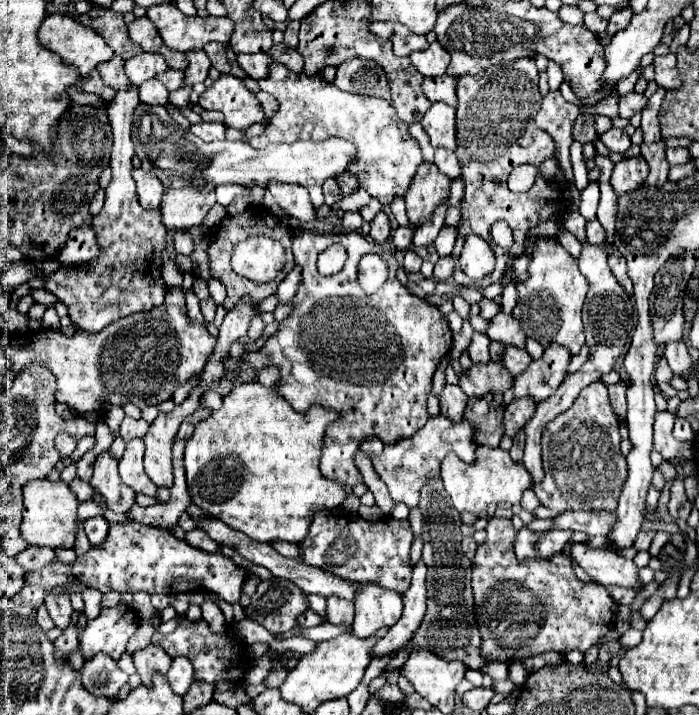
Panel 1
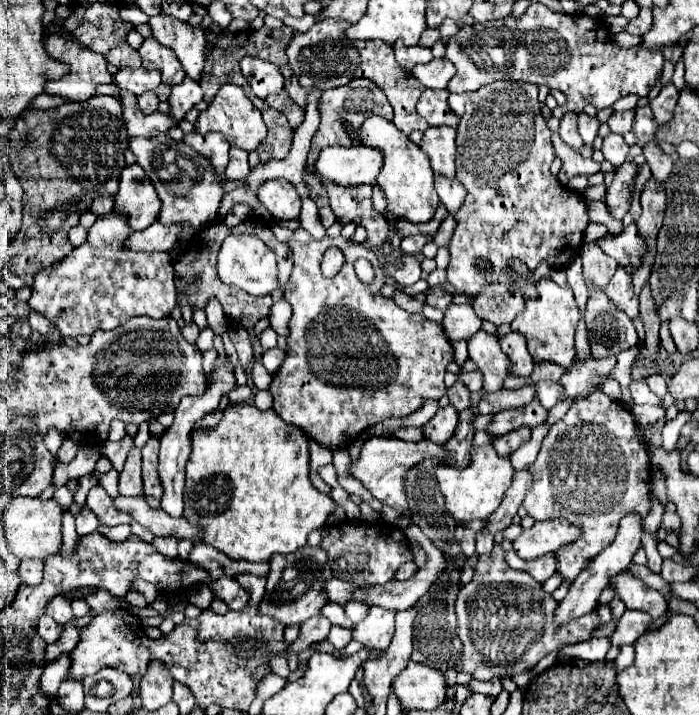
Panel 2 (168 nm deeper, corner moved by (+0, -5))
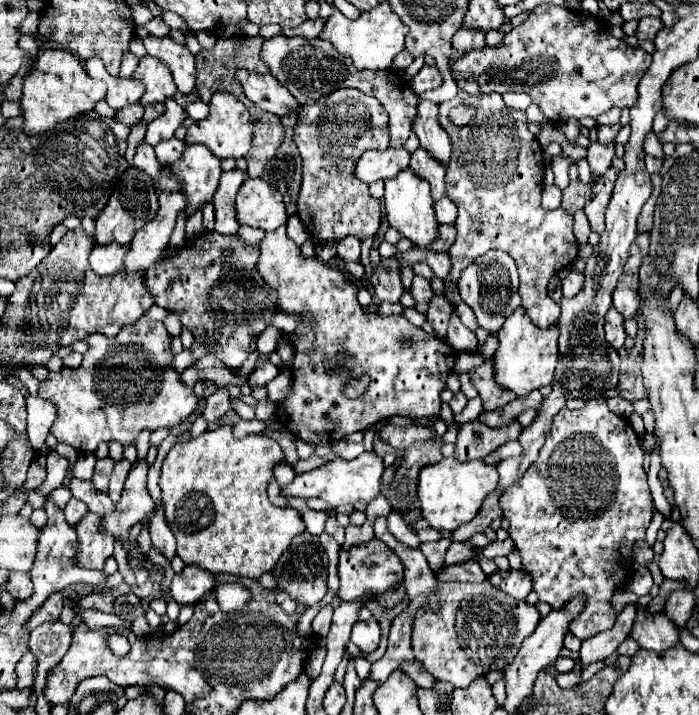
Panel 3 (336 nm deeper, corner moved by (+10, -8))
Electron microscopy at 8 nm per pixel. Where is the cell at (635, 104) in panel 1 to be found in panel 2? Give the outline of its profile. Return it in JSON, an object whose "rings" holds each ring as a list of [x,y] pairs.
{"rings":[[[618,111],[612,113],[612,117],[608,119],[608,127],[612,133],[624,135],[632,129],[632,121],[634,121],[634,111]]]}

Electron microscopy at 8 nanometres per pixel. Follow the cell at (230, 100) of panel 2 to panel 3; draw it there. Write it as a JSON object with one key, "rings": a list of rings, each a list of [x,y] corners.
{"rings":[[[216,92],[208,106],[210,106],[208,118],[194,122],[188,128],[184,142],[186,144],[204,144],[218,158],[244,158],[246,152],[250,150],[252,132],[254,132],[254,120],[252,120],[250,112],[246,110],[246,106],[228,92]]]}

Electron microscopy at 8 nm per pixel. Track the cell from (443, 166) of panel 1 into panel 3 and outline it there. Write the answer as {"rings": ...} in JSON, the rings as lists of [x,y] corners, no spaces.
{"rings":[[[448,196],[434,202],[434,210],[436,210],[436,218],[438,218],[440,224],[454,224],[454,220],[456,220],[456,204],[452,200],[448,200]]]}

